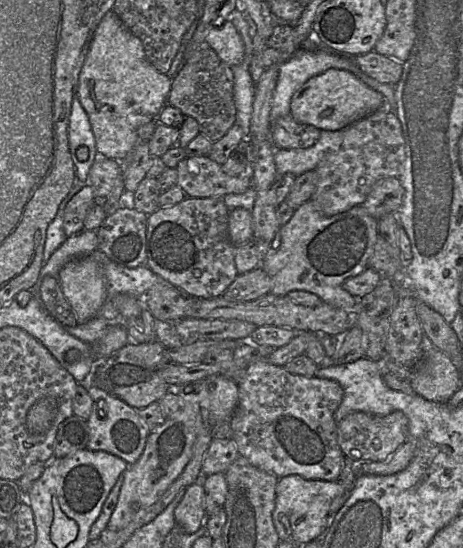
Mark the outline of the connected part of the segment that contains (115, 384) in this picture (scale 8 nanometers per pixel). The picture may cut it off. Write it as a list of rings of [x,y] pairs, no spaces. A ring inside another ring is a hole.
[[[159,341],[127,344],[108,358],[94,361],[94,369],[80,384],[86,390],[91,386],[98,387],[136,410],[142,409],[169,391],[169,384],[160,377],[161,369],[169,363],[167,351]]]

